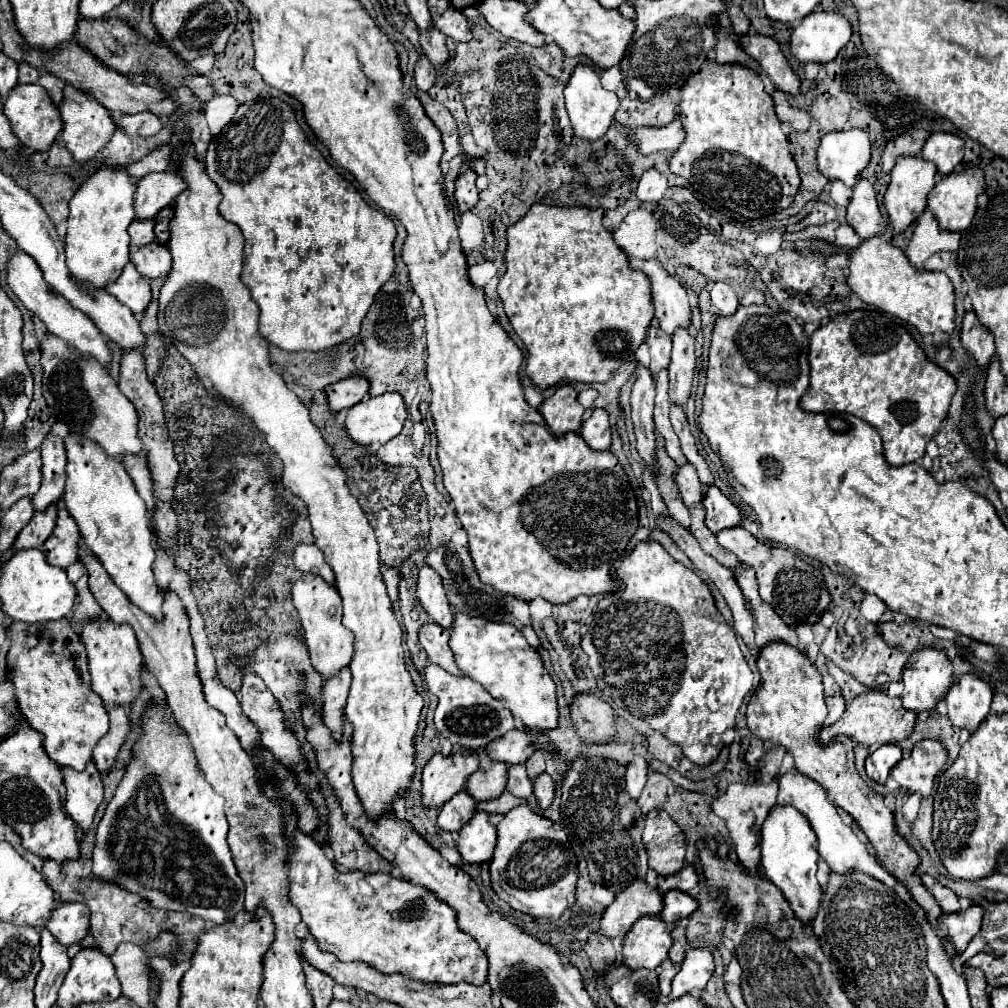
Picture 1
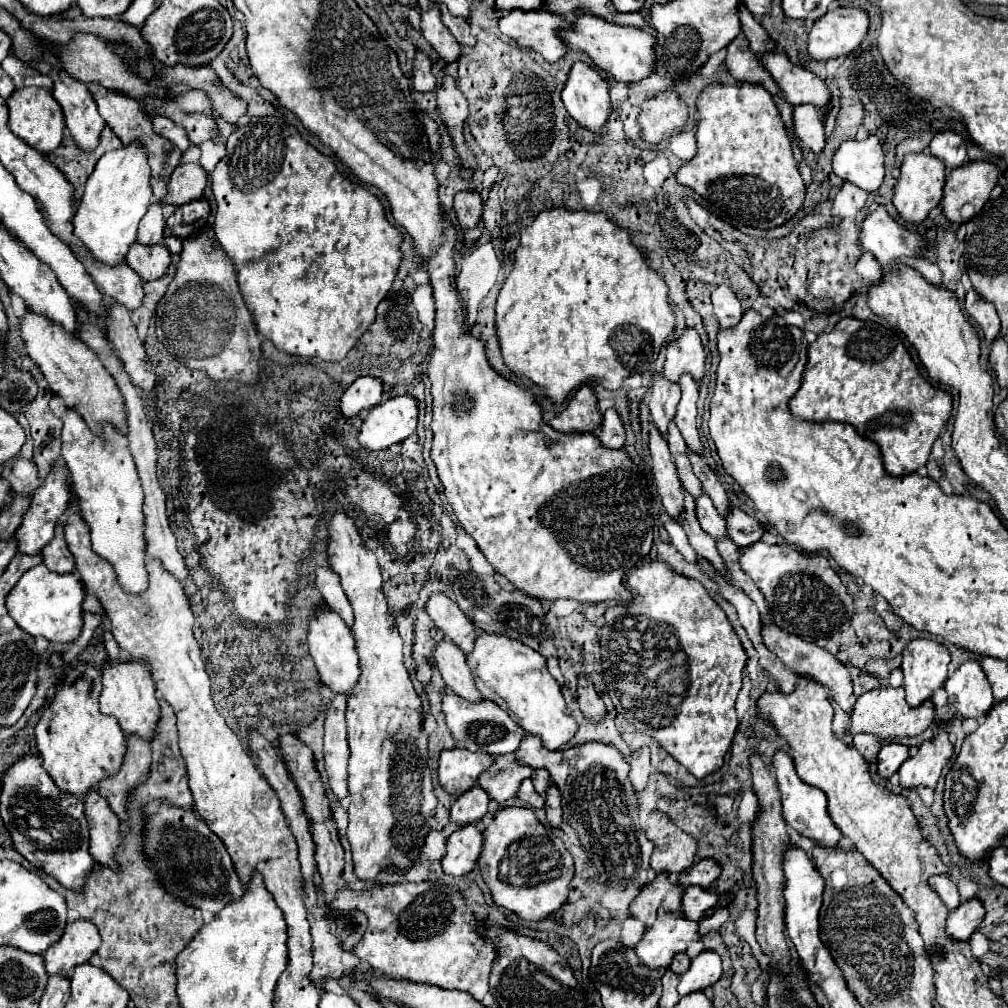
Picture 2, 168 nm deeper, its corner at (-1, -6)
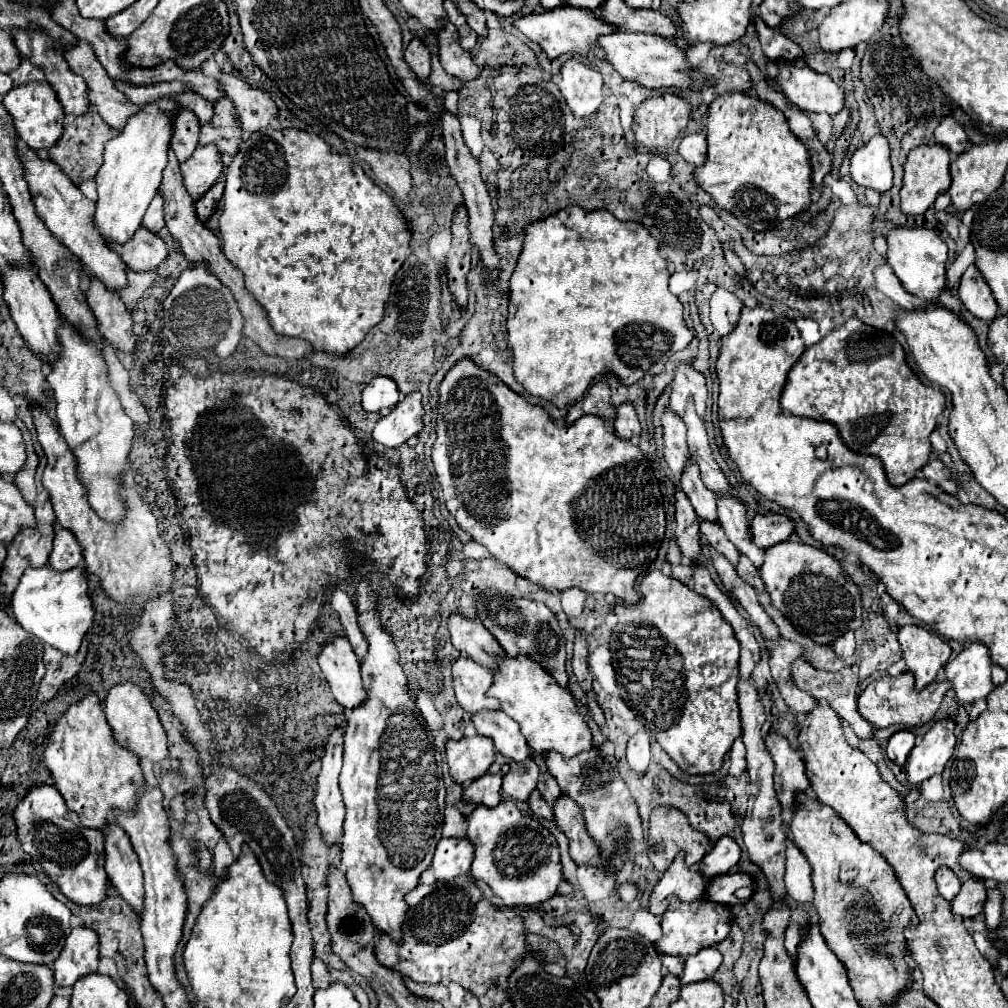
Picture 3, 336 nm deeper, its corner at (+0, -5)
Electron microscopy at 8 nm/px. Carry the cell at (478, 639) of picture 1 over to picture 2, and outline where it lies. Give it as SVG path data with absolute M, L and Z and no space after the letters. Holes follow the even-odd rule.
M482 632L474 650L466 654L468 668L474 676L478 692L486 698L502 706L502 710L526 730L526 734L534 734L542 738L542 744L548 750L560 750L566 742L576 734L576 722L568 714L566 702L560 692L560 684L550 676L546 668L546 658L522 644L516 638L506 638L502 634Z

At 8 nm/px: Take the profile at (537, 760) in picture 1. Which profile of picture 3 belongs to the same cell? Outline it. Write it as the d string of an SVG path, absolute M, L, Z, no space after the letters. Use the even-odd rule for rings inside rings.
M541 773L541 775L539 775L537 789L539 789L541 795L545 797L545 801L549 801L549 805L553 805L553 803L561 797L561 789L559 789L555 777L551 777L549 773Z

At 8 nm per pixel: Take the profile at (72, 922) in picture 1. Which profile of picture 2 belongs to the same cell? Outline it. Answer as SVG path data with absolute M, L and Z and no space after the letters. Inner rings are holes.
M90 920L68 922L60 940L54 942L44 954L48 974L70 976L78 964L88 962L98 946L100 934Z

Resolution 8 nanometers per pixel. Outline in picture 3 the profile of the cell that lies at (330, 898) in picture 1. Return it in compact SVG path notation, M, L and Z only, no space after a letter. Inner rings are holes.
M455 877L447 883L433 883L433 885L419 885L411 893L407 893L409 913L407 921L403 923L403 945L397 945L387 935L381 935L381 941L375 949L377 959L381 965L399 971L403 977L409 977L417 983L443 983L453 981L471 991L473 995L481 997L493 985L505 985L509 975L517 969L527 953L525 941L525 927L523 917L517 909L495 907L491 901L485 901L481 891L469 883L467 891L467 877Z

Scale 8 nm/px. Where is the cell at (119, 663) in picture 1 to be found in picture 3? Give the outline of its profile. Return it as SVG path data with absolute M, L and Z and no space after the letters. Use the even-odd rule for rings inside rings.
M133 683L115 685L107 695L105 715L107 715L107 721L113 729L115 741L121 747L135 753L139 759L149 759L151 763L159 763L169 755L167 735L165 735L165 729L159 721L159 715L151 707L151 701L147 699L147 695L137 685L133 685Z

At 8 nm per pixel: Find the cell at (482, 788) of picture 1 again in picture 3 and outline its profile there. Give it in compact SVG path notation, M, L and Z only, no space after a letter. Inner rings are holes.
M497 753L497 759L495 759L495 763L491 765L489 771L499 773L503 765L507 765L509 771L503 777L501 793L507 799L513 799L513 801L527 801L529 795L533 793L533 789L537 787L539 769L537 769L535 761L529 757L529 759L521 761L521 763L517 763L517 761L509 761L509 757Z

